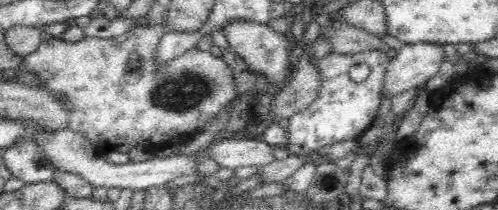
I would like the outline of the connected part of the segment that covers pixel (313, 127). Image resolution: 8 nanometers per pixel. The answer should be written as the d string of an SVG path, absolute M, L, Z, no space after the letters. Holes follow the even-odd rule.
M372 50L359 54L326 54L316 60L316 67L320 72L320 89L318 98L304 112L295 114L287 123L287 143L284 147L288 153L298 156L308 156L322 147L335 143L360 139L368 130L378 114L381 106L382 87L384 87L384 73L390 59L386 52ZM366 63L370 73L366 79L354 82L348 76L352 65Z

